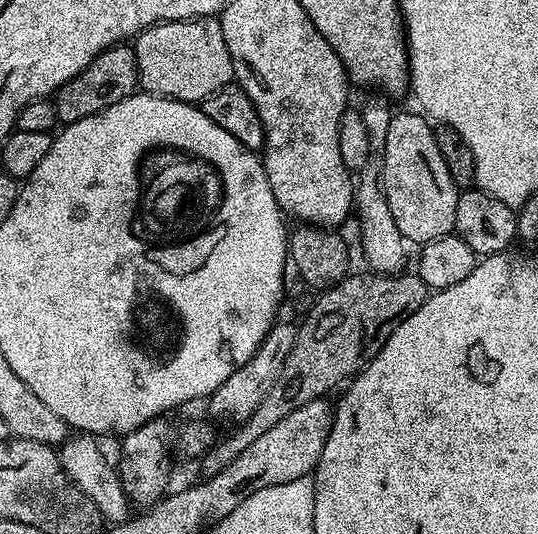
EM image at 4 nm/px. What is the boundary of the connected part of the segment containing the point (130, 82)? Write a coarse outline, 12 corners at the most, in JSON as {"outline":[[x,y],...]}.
{"outline":[[135,47],[108,48],[54,94],[73,124],[137,91]]}

